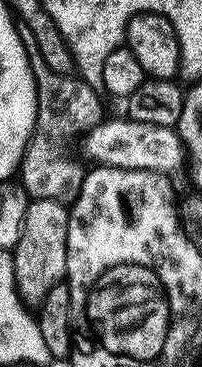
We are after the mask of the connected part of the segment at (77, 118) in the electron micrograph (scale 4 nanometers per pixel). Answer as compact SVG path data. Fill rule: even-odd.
M32 46L27 56L35 78L39 108L35 114L35 131L27 143L17 175L31 199L71 201L79 194L85 174L84 168L71 167L71 142L78 135L79 138L86 136L98 123L104 122L100 92L74 74L53 73L41 58L41 49Z

